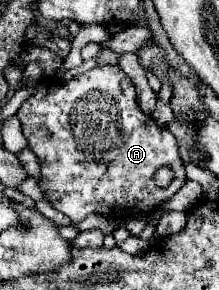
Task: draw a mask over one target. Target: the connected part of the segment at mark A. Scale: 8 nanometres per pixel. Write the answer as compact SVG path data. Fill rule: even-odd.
M95 67L87 73L75 75L69 81L45 77L37 85L37 91L23 101L17 113L27 145L41 163L39 185L43 193L51 205L73 223L83 221L89 213L101 213L111 219L117 219L117 211L123 217L151 213L187 181L183 161L177 153L177 141L173 139L171 131L155 125L155 121L139 109L135 87L119 67ZM159 167L169 167L175 175L165 189L155 183L155 173Z

